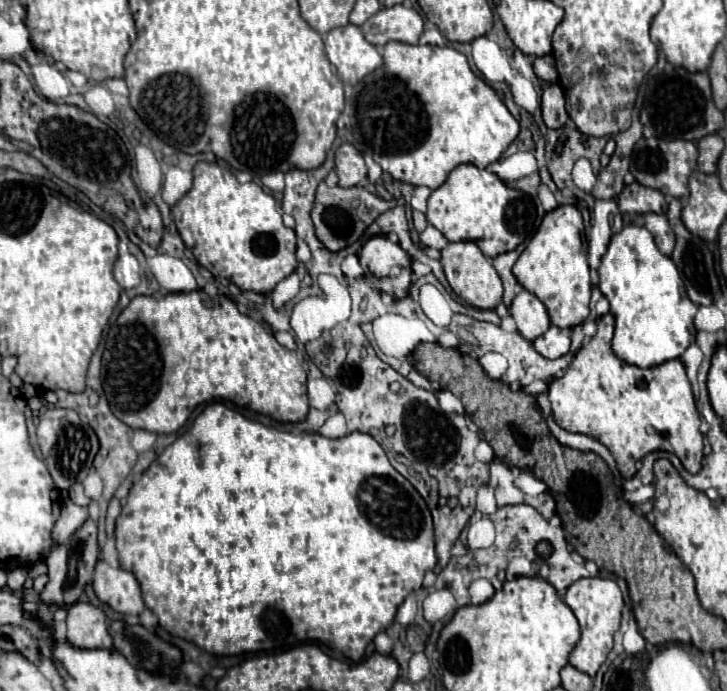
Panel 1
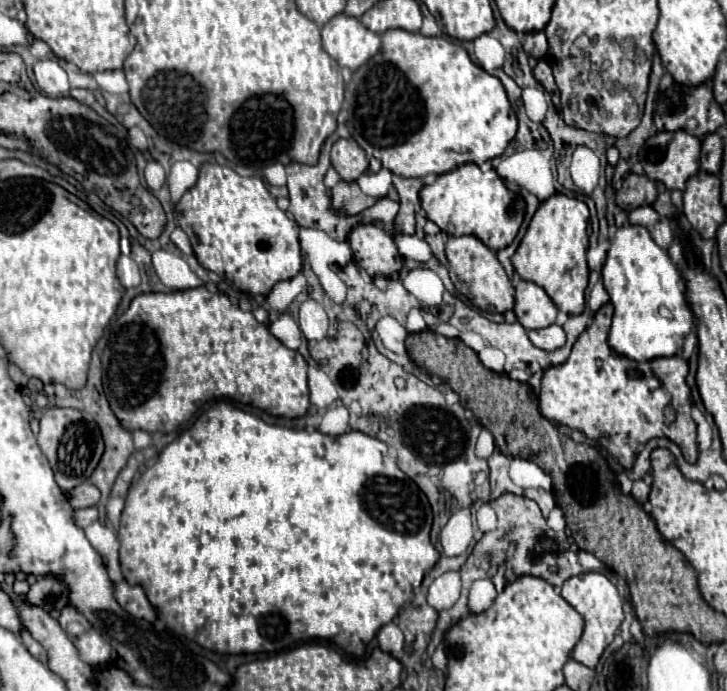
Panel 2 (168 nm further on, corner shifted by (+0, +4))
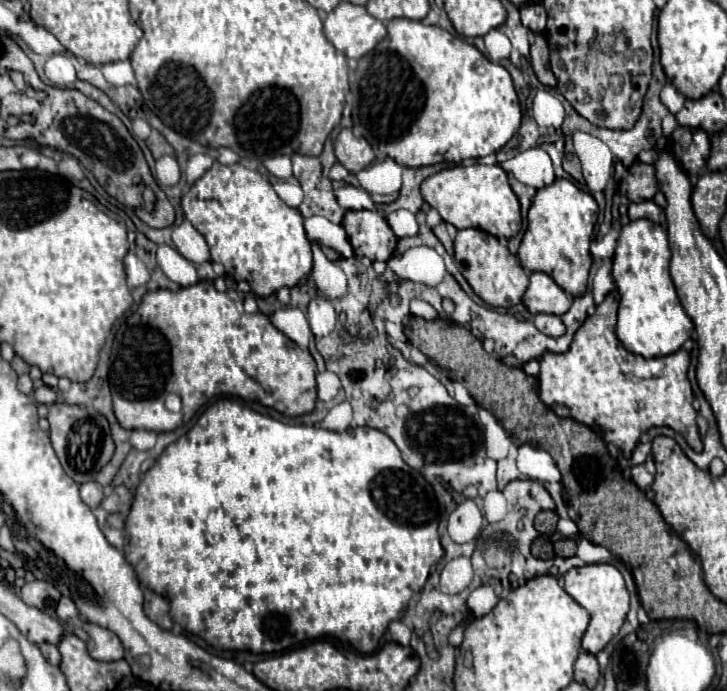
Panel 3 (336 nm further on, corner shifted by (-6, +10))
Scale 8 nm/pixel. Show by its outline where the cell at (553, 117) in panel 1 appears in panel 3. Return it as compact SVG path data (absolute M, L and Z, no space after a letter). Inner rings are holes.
M536 34L536 40L530 48L530 62L532 62L532 70L536 74L536 78L546 84L546 86L552 86L556 88L556 76L552 74L552 68L550 68L550 50L548 50L548 42L542 34Z

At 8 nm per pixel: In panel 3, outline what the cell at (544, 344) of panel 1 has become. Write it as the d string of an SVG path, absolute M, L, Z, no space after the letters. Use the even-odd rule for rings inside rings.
M536 314L534 326L546 336L562 336L564 330L566 330L560 316L554 316L554 314Z

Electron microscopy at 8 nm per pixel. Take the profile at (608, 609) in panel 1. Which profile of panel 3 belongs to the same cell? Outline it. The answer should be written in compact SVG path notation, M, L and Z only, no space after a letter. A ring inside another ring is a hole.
M586 564L572 568L564 574L564 590L590 614L588 630L582 638L582 648L590 654L598 654L618 632L630 609L630 595L622 574L612 564Z

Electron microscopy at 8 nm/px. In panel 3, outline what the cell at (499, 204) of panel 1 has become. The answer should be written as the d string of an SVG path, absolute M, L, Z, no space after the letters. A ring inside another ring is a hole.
M470 162L470 164L460 164L460 166L452 166L452 168L444 168L440 172L436 172L434 176L426 178L422 182L422 196L424 200L442 216L444 222L454 224L458 230L462 228L478 228L484 230L496 238L514 238L520 232L522 226L522 214L520 214L520 202L518 196L514 194L514 190L508 184L508 174L498 166L498 164L482 164L482 162Z

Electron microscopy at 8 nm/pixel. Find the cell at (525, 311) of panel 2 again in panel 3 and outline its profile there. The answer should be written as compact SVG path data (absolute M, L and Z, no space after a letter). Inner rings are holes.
M532 272L530 286L522 298L522 304L528 308L532 316L536 314L562 316L570 308L570 298L548 274Z

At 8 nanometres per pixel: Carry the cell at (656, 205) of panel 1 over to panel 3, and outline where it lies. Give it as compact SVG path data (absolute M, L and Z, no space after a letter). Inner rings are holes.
M634 162L628 170L628 178L624 180L622 186L624 186L628 200L632 200L632 202L652 200L654 194L658 192L658 180L656 180L654 166L644 164L644 162Z

